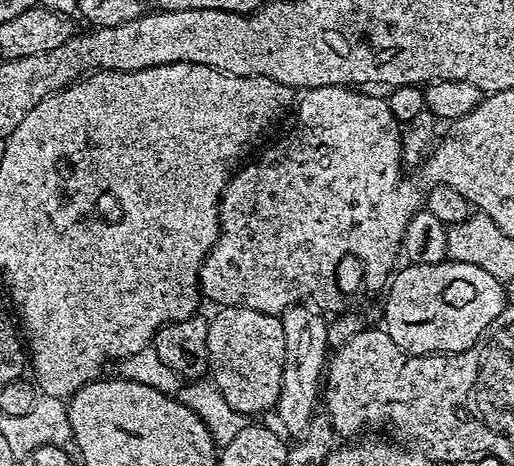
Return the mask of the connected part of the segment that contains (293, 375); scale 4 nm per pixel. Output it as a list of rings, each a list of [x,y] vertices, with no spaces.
[[[307,306],[288,308],[281,319],[285,330],[285,374],[274,411],[279,412],[279,420],[284,428],[282,431],[288,437],[298,438],[307,434],[311,419],[317,414],[318,408],[315,407],[318,404],[320,407],[321,404],[321,381],[324,379],[325,369],[329,363],[327,343],[329,324],[317,313],[310,312]]]

